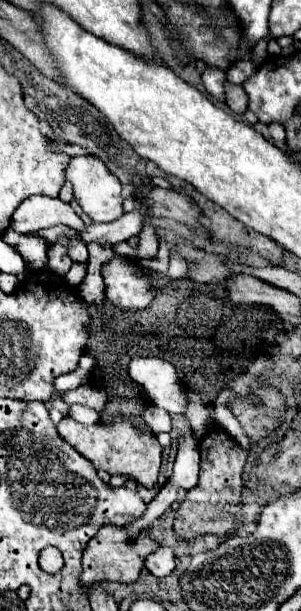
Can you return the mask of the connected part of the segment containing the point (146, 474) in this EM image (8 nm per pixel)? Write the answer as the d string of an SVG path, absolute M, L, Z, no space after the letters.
M65 416L63 422L57 426L59 436L69 442L81 456L85 456L97 470L105 470L111 476L127 476L129 480L139 482L147 490L153 490L157 484L159 468L161 468L161 444L155 434L143 432L135 428L129 418L117 416L113 424L95 422L91 426L75 422L71 416Z

